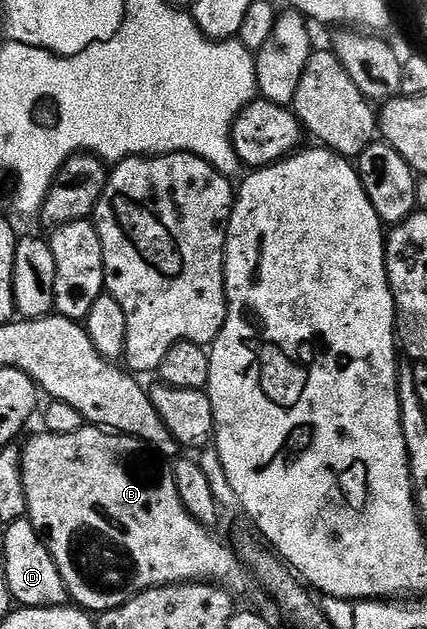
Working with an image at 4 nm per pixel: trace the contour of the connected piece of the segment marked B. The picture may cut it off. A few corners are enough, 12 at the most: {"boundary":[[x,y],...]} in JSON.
{"boundary":[[140,438],[21,450],[27,518],[74,605],[248,571]]}

